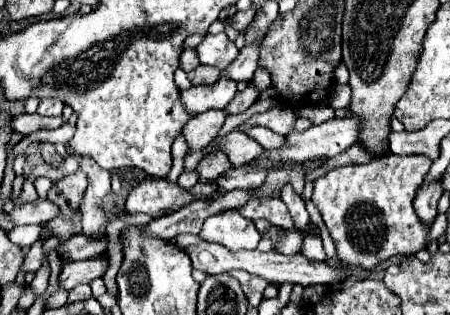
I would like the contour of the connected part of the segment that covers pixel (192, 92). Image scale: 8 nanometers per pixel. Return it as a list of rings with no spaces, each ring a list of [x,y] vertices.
[[[221,75],[211,87],[191,87],[181,91],[181,103],[187,113],[197,115],[209,109],[223,109],[237,93],[237,81]]]

